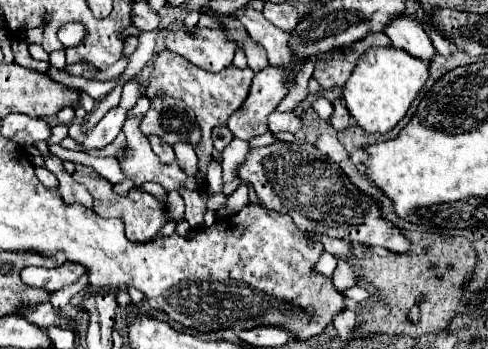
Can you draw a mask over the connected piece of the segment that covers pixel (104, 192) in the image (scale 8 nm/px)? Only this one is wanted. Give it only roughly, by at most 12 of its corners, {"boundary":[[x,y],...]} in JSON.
{"boundary":[[76,166],[94,210],[122,218],[130,242],[150,242],[168,222],[152,194],[132,188],[126,196],[94,172]]}

